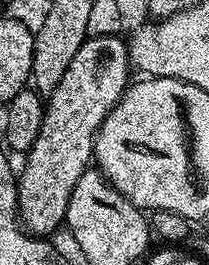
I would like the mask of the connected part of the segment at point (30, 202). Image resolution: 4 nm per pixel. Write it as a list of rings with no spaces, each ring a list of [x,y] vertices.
[[[119,36],[87,37],[77,48],[77,56],[65,71],[65,77],[57,88],[46,99],[41,120],[41,132],[33,144],[33,148],[25,155],[27,163],[17,174],[19,188],[19,221],[25,227],[27,233],[36,236],[51,236],[58,226],[64,225],[69,208],[69,196],[73,196],[73,188],[77,180],[92,165],[95,153],[95,137],[109,112],[117,104],[123,91],[129,85],[127,73],[132,73],[133,67],[127,57],[127,43]]]

